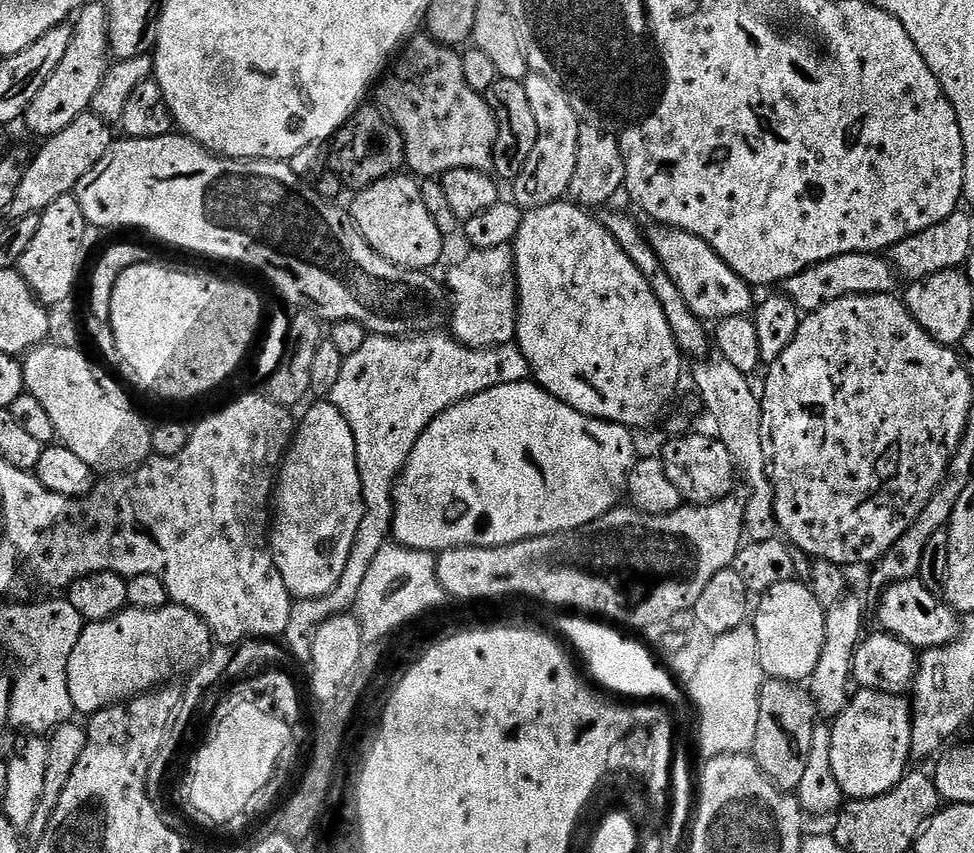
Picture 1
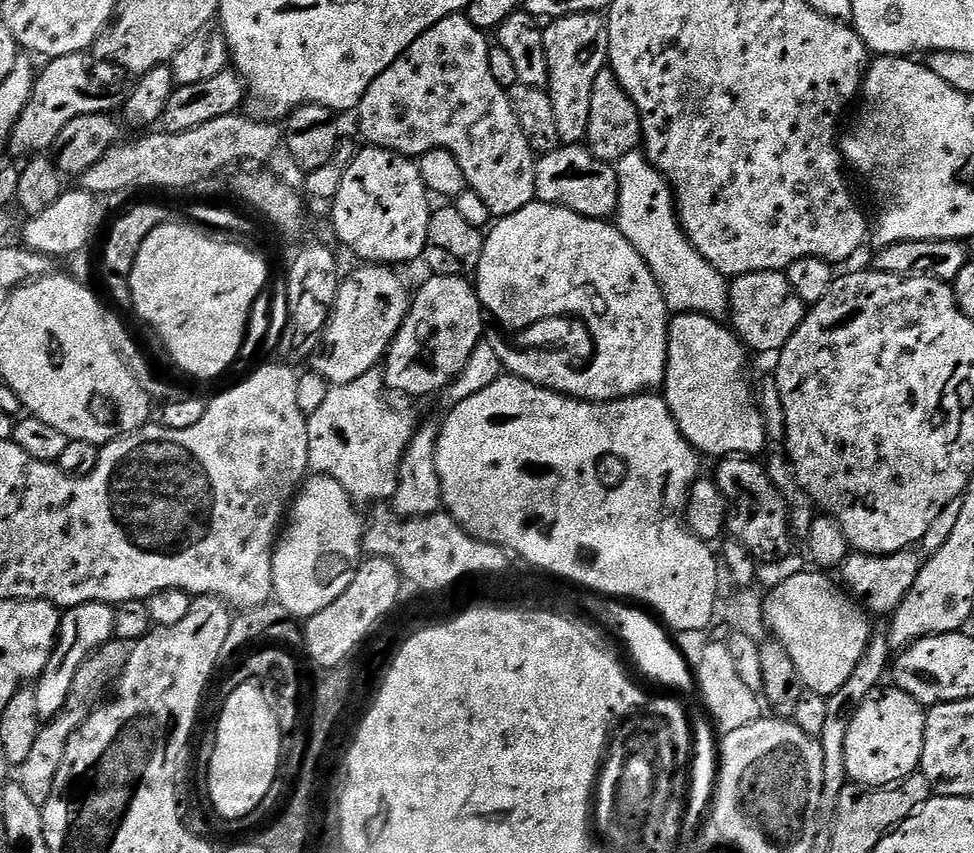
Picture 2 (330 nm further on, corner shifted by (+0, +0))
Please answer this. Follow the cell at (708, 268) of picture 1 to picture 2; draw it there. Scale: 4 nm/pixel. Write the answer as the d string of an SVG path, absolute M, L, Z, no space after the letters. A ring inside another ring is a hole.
M751 272L735 277L731 281L728 290L728 316L730 317L730 328L737 339L744 345L745 349L753 352L779 353L781 348L790 342L794 330L802 326L806 305L798 294L794 294L794 286L790 286L787 275L784 272Z

